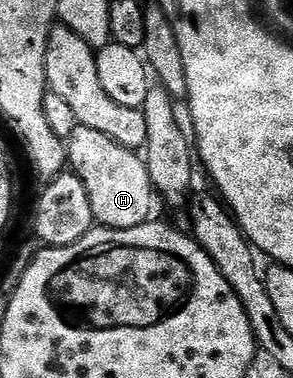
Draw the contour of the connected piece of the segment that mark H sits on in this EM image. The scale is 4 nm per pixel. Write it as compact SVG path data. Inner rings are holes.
M76 125L74 131L66 138L68 150L68 165L71 172L75 173L78 179L82 179L82 187L86 187L86 195L90 195L90 211L93 222L99 223L105 229L129 229L146 223L153 216L152 197L154 190L147 160L137 150L127 149L114 139L106 139L106 135L98 131L90 131L90 127Z

